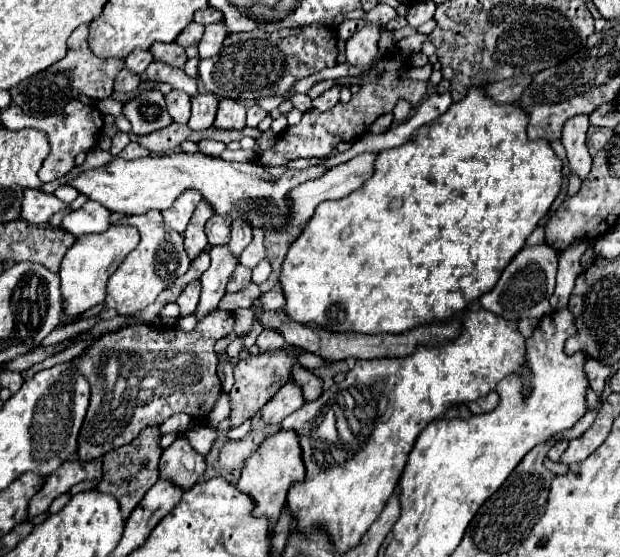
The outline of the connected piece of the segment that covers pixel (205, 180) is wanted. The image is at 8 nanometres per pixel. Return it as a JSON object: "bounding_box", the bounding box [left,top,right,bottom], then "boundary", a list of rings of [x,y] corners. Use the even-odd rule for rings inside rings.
{"bounding_box":[71,153,325,231],"boundary":[[[167,153],[167,155],[149,155],[137,161],[125,161],[115,157],[111,165],[83,171],[71,185],[85,193],[89,199],[99,201],[109,211],[119,215],[141,215],[149,209],[165,211],[177,197],[189,189],[195,189],[203,195],[203,201],[211,205],[213,213],[229,215],[231,219],[245,219],[253,229],[279,231],[291,219],[289,191],[303,181],[321,177],[325,167],[309,169],[287,169],[281,177],[273,177],[257,163],[237,163],[223,161],[221,157],[207,157],[201,153]],[[315,171],[315,173],[313,173]]]}

